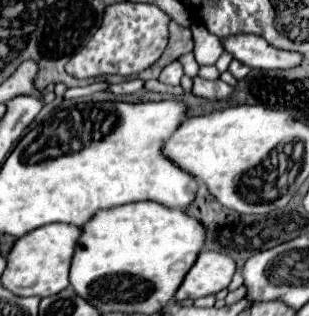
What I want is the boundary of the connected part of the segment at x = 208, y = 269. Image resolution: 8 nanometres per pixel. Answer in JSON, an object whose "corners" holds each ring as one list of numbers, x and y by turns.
{"corners":[[203,250,193,268,187,272,181,288,175,294,175,300,197,300,209,294,217,294,229,286,235,272,237,264,233,264,229,256]]}

